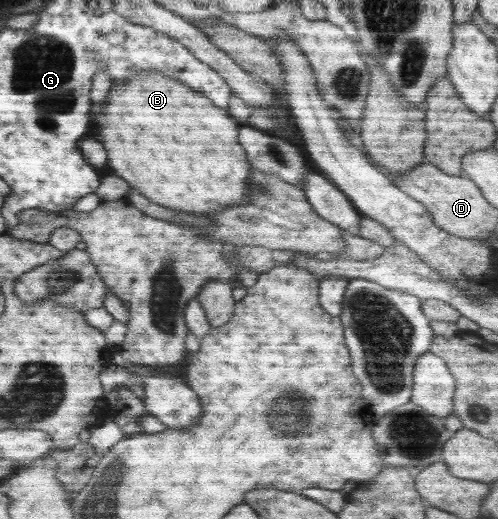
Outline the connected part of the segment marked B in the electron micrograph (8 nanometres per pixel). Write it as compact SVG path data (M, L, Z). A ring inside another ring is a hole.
M158 71L152 74L140 72L132 75L130 82L110 88L104 114L94 120L98 120L94 124L98 126L100 142L108 152L108 164L150 202L177 211L210 216L249 201L247 180L251 165L237 139L241 124L227 109L214 106L202 92L196 92Z

